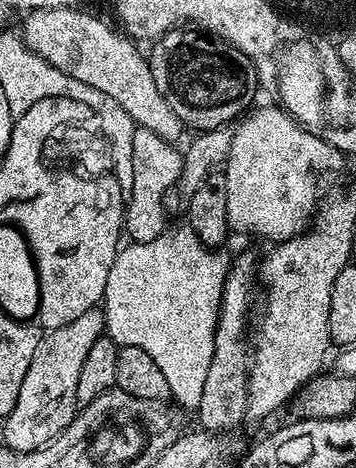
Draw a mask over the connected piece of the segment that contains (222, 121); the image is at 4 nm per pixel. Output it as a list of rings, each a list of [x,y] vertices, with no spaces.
[[[174,29],[154,40],[155,48],[149,51],[153,81],[161,97],[169,101],[173,113],[188,128],[195,127],[200,132],[228,126],[230,119],[238,120],[252,106],[259,87],[254,66],[245,53],[230,44],[222,41],[211,44],[212,40],[202,39],[198,30],[189,30],[193,31],[185,32],[180,39],[179,31]]]

